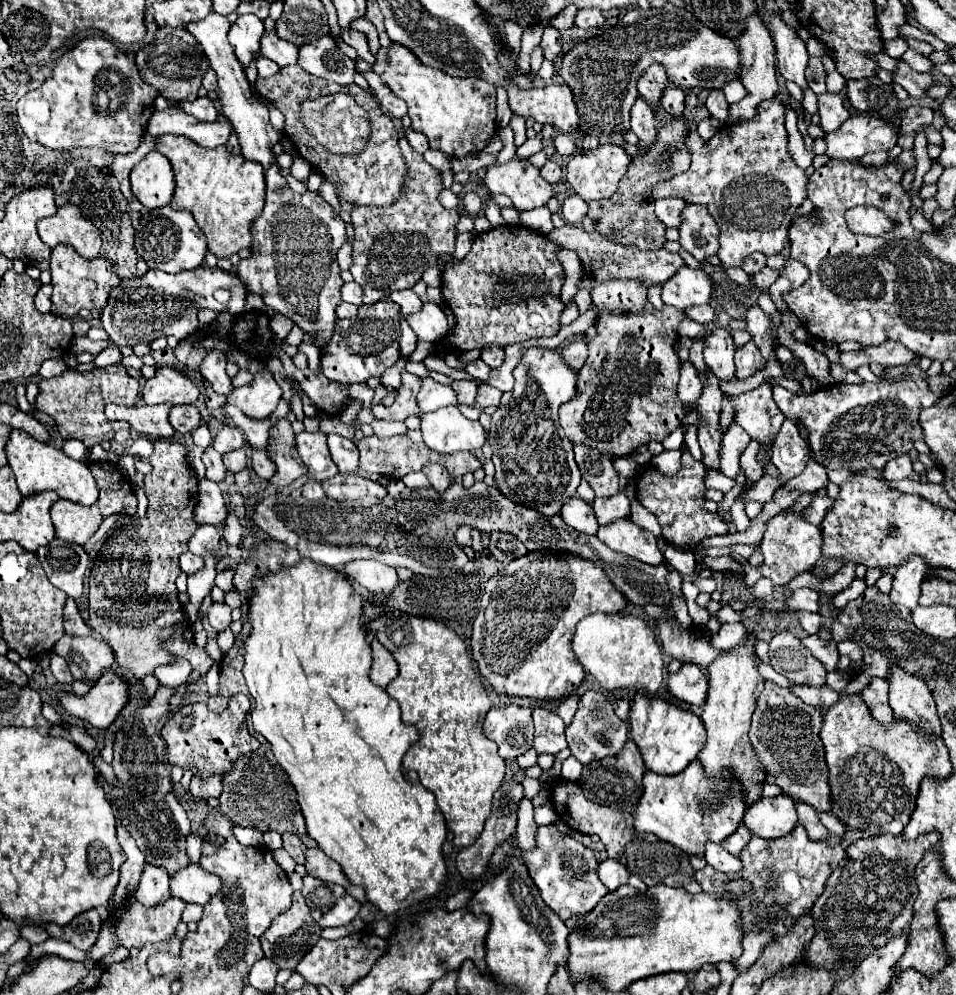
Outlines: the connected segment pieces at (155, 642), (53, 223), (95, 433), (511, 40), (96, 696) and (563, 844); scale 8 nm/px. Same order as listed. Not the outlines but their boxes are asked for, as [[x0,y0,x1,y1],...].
[[88,439,216,677],[38,203,102,259],[36,365,138,447],[504,21,522,55],[58,671,128,729],[522,825,608,921]]

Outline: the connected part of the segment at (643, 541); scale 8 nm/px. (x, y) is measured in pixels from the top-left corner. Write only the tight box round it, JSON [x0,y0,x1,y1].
[596,519,664,565]

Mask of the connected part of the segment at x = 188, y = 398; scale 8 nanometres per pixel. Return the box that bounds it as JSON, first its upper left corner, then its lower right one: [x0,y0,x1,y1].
[142,367,198,405]

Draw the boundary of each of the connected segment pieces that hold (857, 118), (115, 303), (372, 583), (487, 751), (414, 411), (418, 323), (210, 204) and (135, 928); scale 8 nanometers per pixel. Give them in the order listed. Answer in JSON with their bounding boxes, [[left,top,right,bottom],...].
[[826,113,898,161],[102,265,246,347],[344,559,398,593],[366,611,506,847],[372,371,420,421],[408,303,448,343],[156,135,264,259],[118,897,186,947]]

